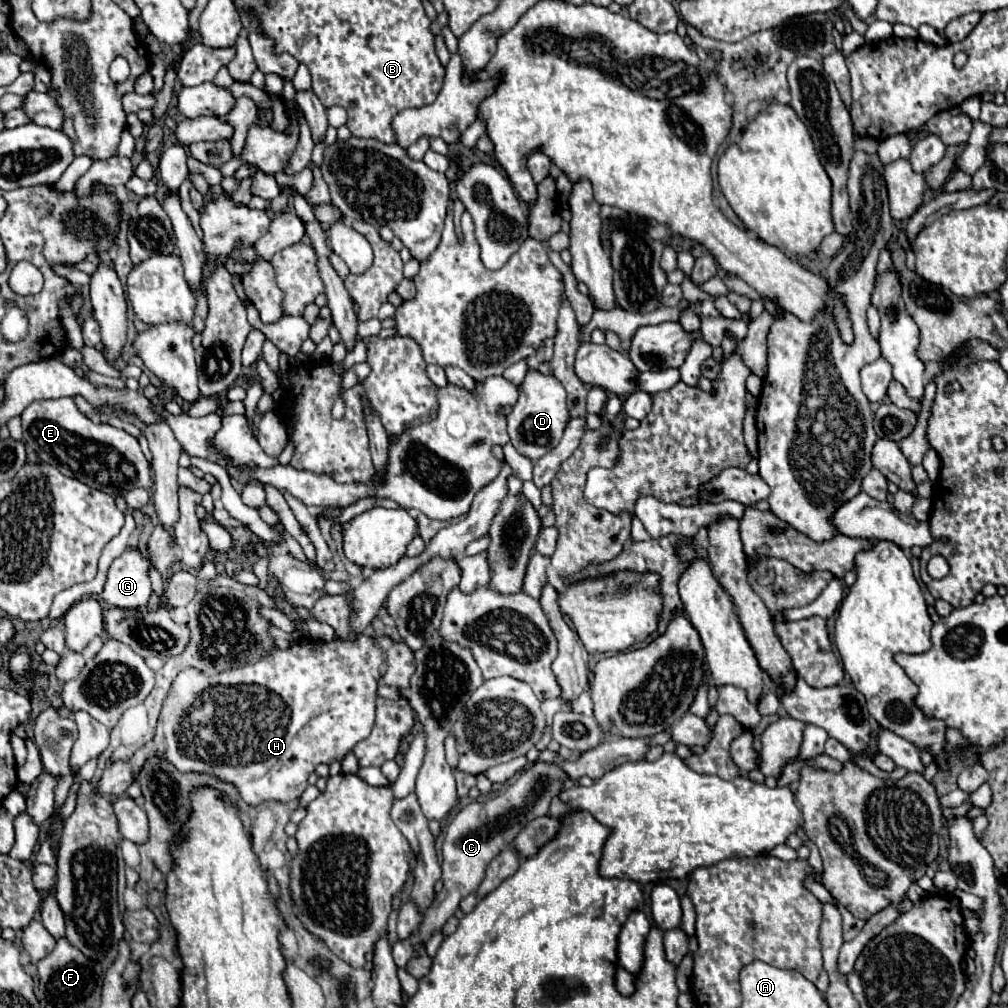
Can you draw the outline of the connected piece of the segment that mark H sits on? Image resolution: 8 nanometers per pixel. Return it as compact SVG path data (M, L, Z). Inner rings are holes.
M367 631L355 641L333 639L329 643L295 643L285 651L275 649L259 663L223 671L219 675L203 675L195 669L187 669L173 681L171 695L157 721L155 739L139 749L133 759L111 763L93 787L93 793L101 797L123 795L135 779L139 763L143 763L147 755L165 755L179 771L207 771L231 781L249 805L273 799L283 803L297 799L307 787L309 773L315 771L319 763L329 765L341 761L355 743L371 733L375 721L375 691L383 663L385 655L379 637Z

